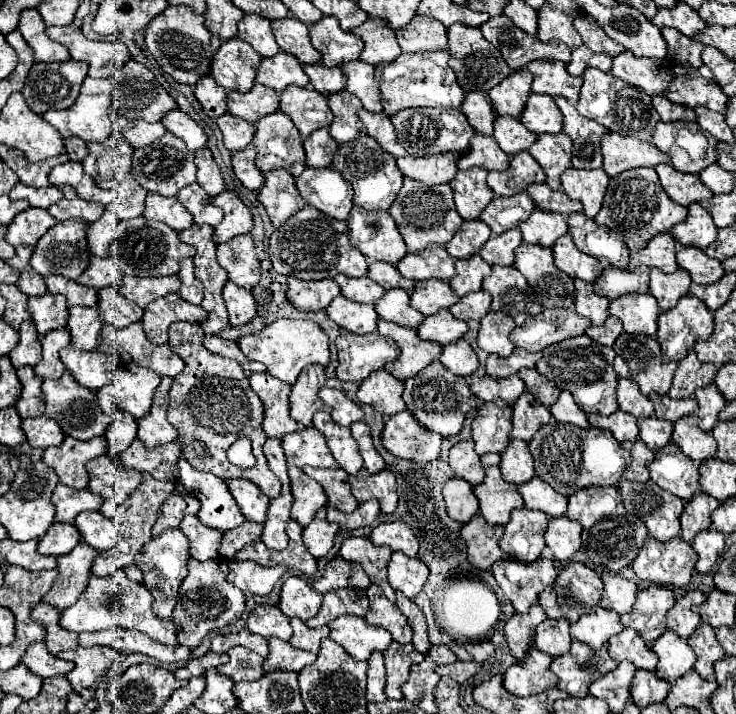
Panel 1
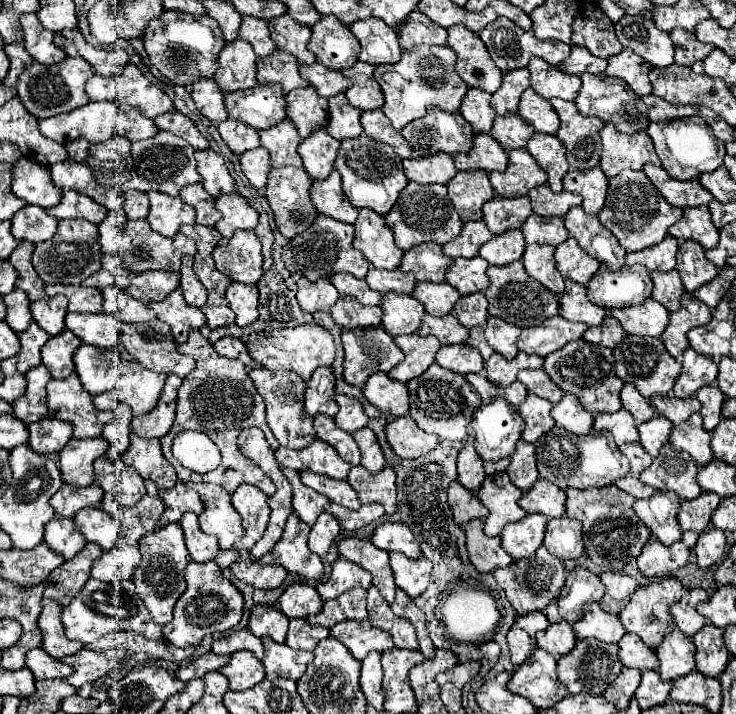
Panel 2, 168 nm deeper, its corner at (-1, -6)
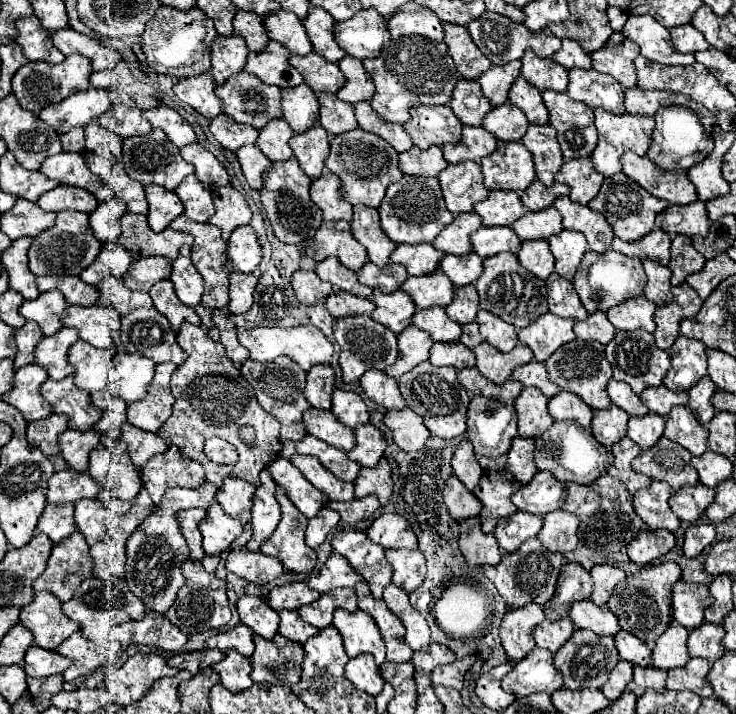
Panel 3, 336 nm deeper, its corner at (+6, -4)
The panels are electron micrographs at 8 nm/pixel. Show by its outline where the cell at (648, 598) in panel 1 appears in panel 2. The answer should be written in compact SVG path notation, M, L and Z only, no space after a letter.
M677 577L657 579L645 587L637 587L635 593L631 595L629 603L625 605L625 609L619 613L625 631L639 635L651 649L659 647L663 637L675 629L675 623L671 619L671 605L677 603L681 599L681 595L683 595L683 585Z

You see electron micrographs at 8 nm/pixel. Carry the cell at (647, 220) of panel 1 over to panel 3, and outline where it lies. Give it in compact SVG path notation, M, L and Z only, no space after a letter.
M616 173L614 177L604 179L598 197L594 197L588 203L588 207L606 217L606 221L610 223L610 227L618 239L638 241L640 237L644 237L646 233L650 233L654 229L656 215L660 211L664 211L668 207L668 203L664 199L656 199L656 197L648 195L644 187L636 185L636 181L632 181L630 177L624 177L624 173Z

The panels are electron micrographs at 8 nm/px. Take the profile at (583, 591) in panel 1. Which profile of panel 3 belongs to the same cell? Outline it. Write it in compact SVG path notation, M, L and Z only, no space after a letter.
M566 563L560 569L554 597L544 605L548 621L568 617L570 605L578 599L588 599L592 593L592 577L580 563Z

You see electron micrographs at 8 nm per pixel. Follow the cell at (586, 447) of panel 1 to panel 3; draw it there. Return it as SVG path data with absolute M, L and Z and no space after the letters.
M556 421L536 439L534 463L540 471L550 471L562 483L590 485L608 471L608 465L612 465L612 451L600 445L588 429L582 429L574 421Z

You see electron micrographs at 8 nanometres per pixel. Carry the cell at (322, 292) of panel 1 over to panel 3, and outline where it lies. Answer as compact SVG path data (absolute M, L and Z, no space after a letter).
M296 271L292 275L292 289L296 299L304 305L318 305L332 293L332 285L318 279L312 271Z

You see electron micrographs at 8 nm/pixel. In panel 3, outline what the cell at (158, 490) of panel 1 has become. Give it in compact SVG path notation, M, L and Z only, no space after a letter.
M142 487L138 497L134 501L120 501L120 499L110 499L106 501L106 509L108 509L108 521L106 521L106 535L102 541L98 541L96 545L90 547L90 553L94 557L96 569L94 575L100 579L108 579L108 577L124 577L124 563L126 563L126 541L128 537L136 531L136 527L140 527L140 523L154 511L152 499L148 497L148 491Z

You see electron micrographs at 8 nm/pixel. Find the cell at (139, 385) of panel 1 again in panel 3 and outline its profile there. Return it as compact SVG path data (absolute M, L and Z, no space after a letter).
M128 353L114 355L112 363L114 369L110 373L106 391L112 397L120 397L126 403L144 399L144 393L148 393L148 385L152 383L156 371L156 363L148 357Z

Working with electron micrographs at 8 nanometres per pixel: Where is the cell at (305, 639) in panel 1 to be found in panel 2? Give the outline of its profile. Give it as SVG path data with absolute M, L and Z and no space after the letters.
M291 619L289 621L289 631L287 631L287 645L291 649L305 649L313 651L321 639L329 637L329 629L323 627L313 627L305 619Z

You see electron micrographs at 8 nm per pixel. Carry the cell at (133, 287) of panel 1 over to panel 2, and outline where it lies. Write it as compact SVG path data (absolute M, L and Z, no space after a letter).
M145 271L139 275L131 275L131 285L127 293L145 303L159 301L167 297L171 291L179 287L181 275L175 271Z

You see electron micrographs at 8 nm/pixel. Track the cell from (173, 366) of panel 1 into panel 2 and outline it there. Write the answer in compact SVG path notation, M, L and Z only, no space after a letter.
M159 319L147 323L125 323L121 339L125 349L147 369L185 377L195 367L195 359L177 351L171 327Z

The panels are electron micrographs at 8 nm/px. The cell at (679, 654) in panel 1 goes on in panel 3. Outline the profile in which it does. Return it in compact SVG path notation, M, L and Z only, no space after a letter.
M670 623L670 627L656 639L656 647L652 651L652 667L656 669L678 669L688 663L688 629L682 629L682 625Z

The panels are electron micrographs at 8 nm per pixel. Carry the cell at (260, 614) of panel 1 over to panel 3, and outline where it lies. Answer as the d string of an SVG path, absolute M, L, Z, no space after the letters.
M240 597L238 599L238 613L240 621L248 625L256 635L264 639L272 639L278 633L278 613L266 603L266 599L260 597Z

